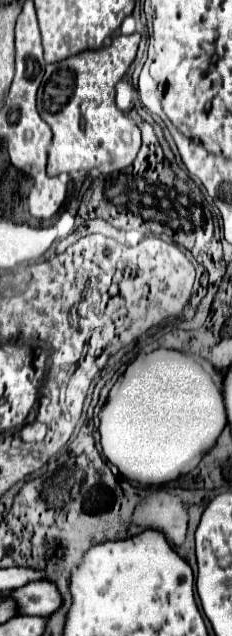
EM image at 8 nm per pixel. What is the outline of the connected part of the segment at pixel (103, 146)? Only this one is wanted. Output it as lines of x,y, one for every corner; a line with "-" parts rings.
119,34
107,48
85,50
55,64
47,64
39,86
37,108
53,130
53,144
47,162
49,176
93,168
109,174
127,168
135,160
141,148
141,132
135,122
115,106
115,84
135,60
137,46
139,34

